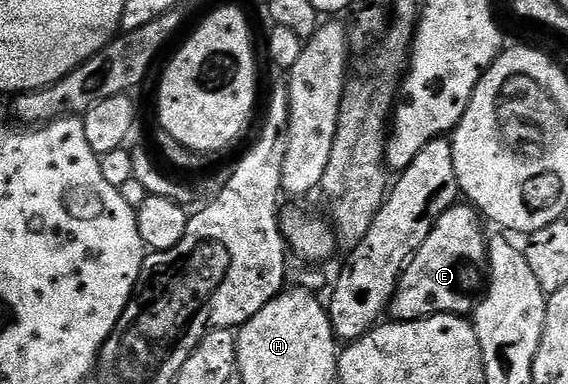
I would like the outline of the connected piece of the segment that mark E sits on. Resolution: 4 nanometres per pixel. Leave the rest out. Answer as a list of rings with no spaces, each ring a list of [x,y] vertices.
[[[473,205],[449,206],[436,220],[428,240],[406,263],[402,278],[388,311],[391,319],[399,322],[414,322],[429,314],[469,315],[478,305],[488,282],[490,247],[488,233],[482,227],[484,218]]]

